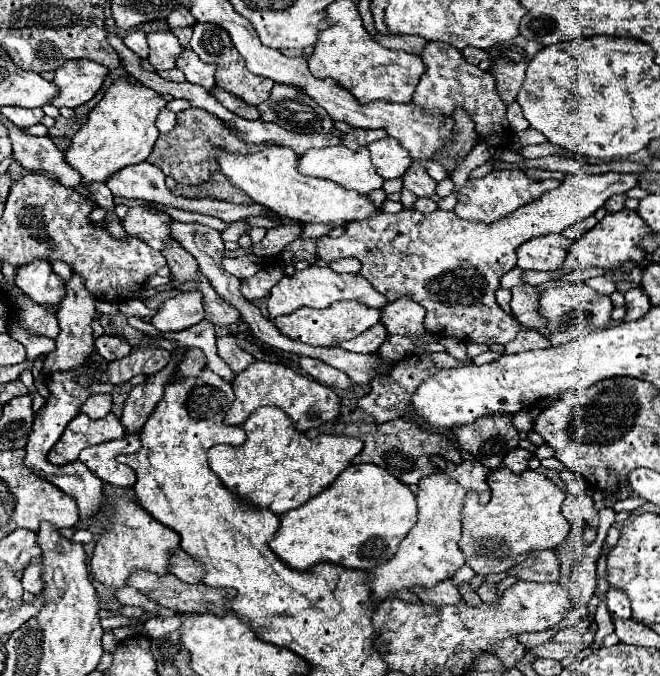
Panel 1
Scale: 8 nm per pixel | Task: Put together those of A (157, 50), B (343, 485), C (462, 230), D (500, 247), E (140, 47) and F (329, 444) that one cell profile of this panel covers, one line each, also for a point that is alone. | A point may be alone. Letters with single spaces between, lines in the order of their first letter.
A
B
C D
E
F

